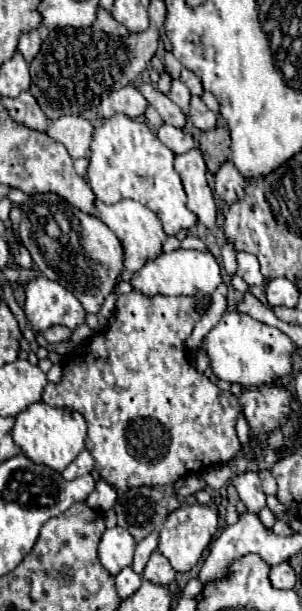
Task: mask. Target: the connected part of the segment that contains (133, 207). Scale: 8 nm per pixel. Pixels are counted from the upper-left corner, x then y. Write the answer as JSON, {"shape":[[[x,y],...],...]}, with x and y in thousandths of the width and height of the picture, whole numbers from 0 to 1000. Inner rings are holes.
{"shape":[[[311,327],[311,337],[325,344],[331,360],[391,386],[391,393],[411,406],[411,439],[404,439],[397,452],[404,452],[404,458],[424,462],[450,442],[464,442],[477,432],[503,429],[510,422],[523,422],[536,416],[536,399],[556,386],[543,383],[523,354],[503,344],[490,344],[483,337],[470,337],[464,331],[397,327],[397,331],[358,337],[331,327]]]}

